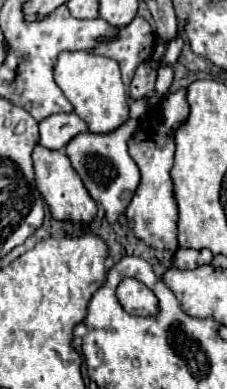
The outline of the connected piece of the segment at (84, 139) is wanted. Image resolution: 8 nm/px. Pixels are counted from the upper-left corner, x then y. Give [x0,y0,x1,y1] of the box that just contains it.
[66,100,146,222]

